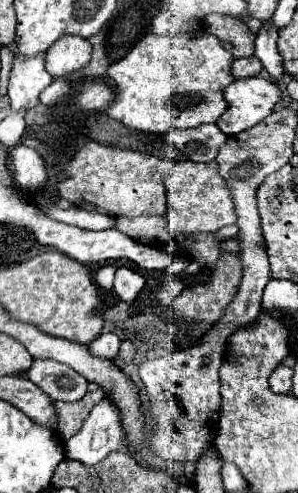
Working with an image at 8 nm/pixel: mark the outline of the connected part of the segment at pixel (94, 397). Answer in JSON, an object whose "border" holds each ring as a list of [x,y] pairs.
{"border":[[[95,390],[95,392],[89,392],[85,398],[81,398],[79,402],[75,404],[63,404],[63,402],[55,402],[57,404],[57,410],[61,414],[61,428],[63,428],[63,434],[65,434],[65,440],[69,436],[73,436],[77,432],[77,428],[81,428],[81,424],[85,422],[85,418],[89,416],[89,412],[93,410],[95,402],[103,398],[103,392],[101,390]]]}

